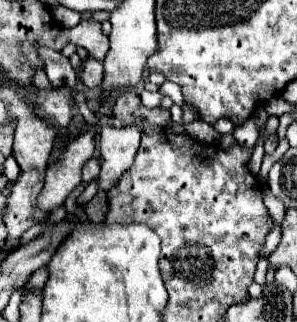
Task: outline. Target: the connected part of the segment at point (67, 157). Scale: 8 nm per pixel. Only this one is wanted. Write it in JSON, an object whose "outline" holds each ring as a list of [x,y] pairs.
{"outline":[[[84,125],[80,133],[66,145],[60,159],[48,167],[44,187],[38,195],[38,207],[42,211],[54,211],[66,197],[82,183],[82,165],[94,155],[94,131],[96,125]]]}

